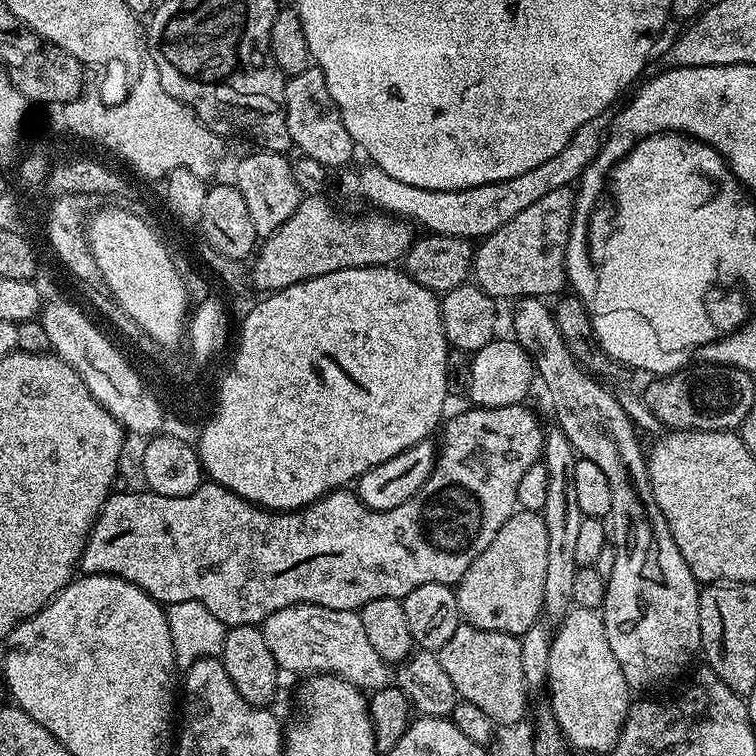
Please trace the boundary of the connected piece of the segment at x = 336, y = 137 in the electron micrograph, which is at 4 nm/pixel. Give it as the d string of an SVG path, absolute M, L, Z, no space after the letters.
M310 66L302 70L302 74L287 77L284 86L284 121L286 130L290 130L293 145L297 149L300 147L314 163L321 164L324 168L336 168L335 170L347 165L344 163L354 152L350 130L346 130L342 114L334 98L330 98L330 90L320 68Z

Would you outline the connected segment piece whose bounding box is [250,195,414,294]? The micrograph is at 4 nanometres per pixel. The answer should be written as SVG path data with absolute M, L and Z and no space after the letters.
M305 195L300 201L298 210L294 210L294 214L290 214L290 218L282 222L282 226L278 226L276 233L267 237L259 245L258 255L255 257L256 265L251 265L250 268L250 284L261 288L261 293L267 294L282 290L286 286L294 286L303 280L330 274L334 270L392 266L403 261L408 249L414 243L413 225L409 221L381 214L376 210L369 211L369 213L369 216L339 216L328 205L326 197Z

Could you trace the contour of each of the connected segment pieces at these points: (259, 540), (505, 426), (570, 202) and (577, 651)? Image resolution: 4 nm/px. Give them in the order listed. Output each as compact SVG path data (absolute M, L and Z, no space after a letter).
M211 482L201 483L194 494L185 496L163 496L157 492L141 490L141 492L119 492L113 491L108 497L108 501L100 508L98 518L94 522L92 532L88 535L86 546L80 555L78 565L79 571L93 576L121 576L126 582L138 586L146 594L150 594L159 604L165 606L193 600L199 604L204 604L218 622L222 622L228 628L237 628L243 624L263 625L270 614L282 610L286 606L295 604L317 604L326 606L330 610L346 610L351 612L358 610L366 602L374 602L374 598L389 596L395 600L408 596L410 590L418 586L426 586L428 578L440 578L440 584L455 586L459 584L462 574L466 574L468 567L465 564L434 564L434 560L428 560L428 487L425 484L418 494L411 496L402 506L394 506L394 510L385 512L371 512L365 508L364 503L356 497L355 491L337 490L321 496L313 504L299 512L274 512L271 513L266 508L258 504L251 504L238 494L226 490L221 484Z
M524 404L497 408L472 406L469 409L469 412L458 413L448 425L447 423L443 425L443 428L445 427L444 441L439 441L436 467L432 473L436 475L436 486L438 486L438 492L446 500L446 506L450 506L452 514L456 514L456 522L460 520L464 528L468 522L470 526L476 526L472 528L472 532L468 532L470 534L468 538L442 540L442 544L450 548L482 546L482 550L486 550L486 546L494 542L498 530L502 530L502 526L512 517L512 513L517 511L518 482L522 482L522 474L526 474L526 470L530 470L530 466L534 466L541 459L544 451L545 429L540 428L539 418Z
M571 187L559 188L538 198L534 206L526 206L522 214L510 218L510 222L494 230L494 234L485 236L475 245L472 257L470 272L476 287L493 298L549 298L548 296L555 297L563 293L568 282L566 246L572 225L572 211L575 208L575 191Z
M573 607L559 621L550 646L546 692L552 695L550 707L560 732L573 749L611 753L628 717L630 689L606 642L604 617L597 609Z

